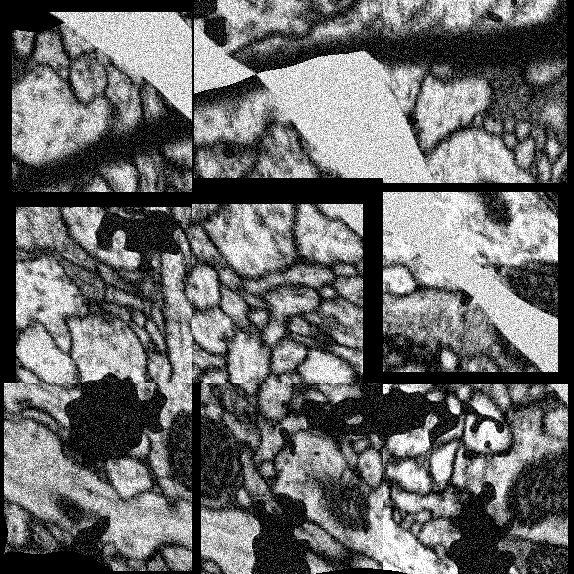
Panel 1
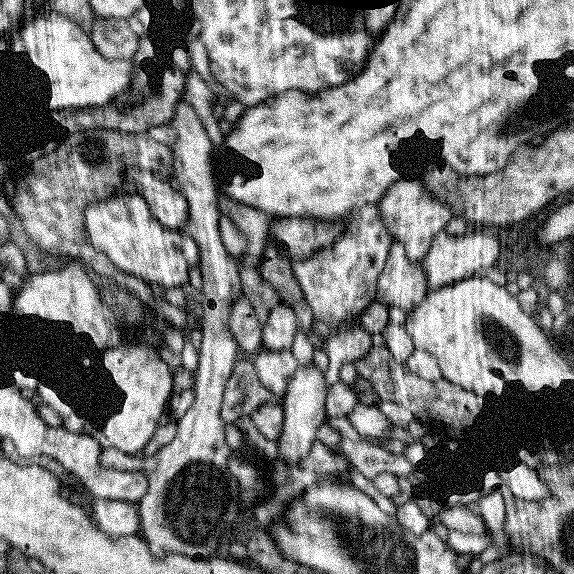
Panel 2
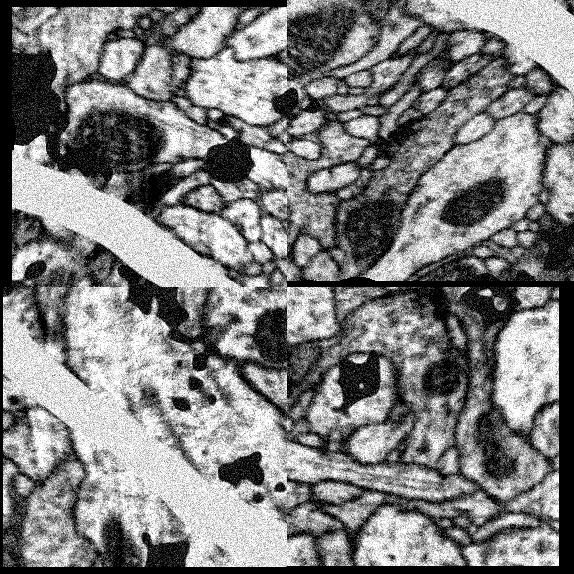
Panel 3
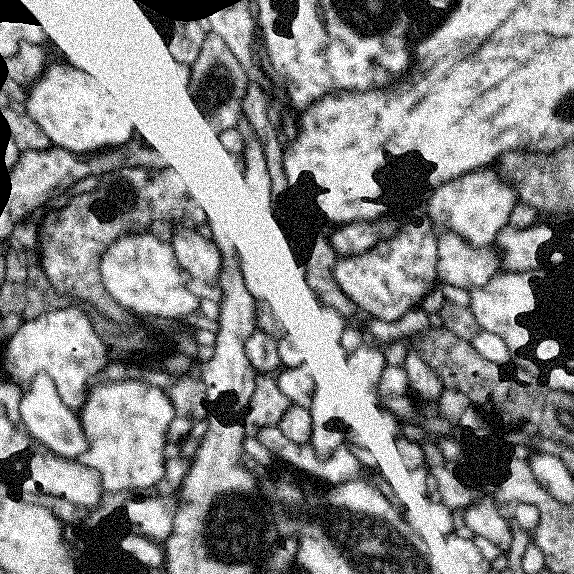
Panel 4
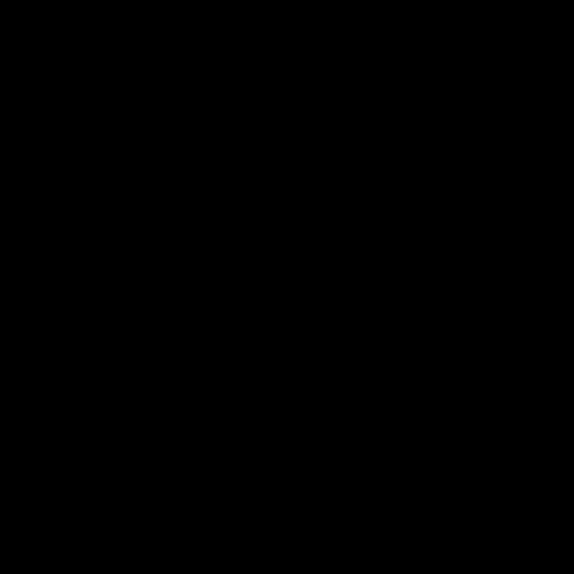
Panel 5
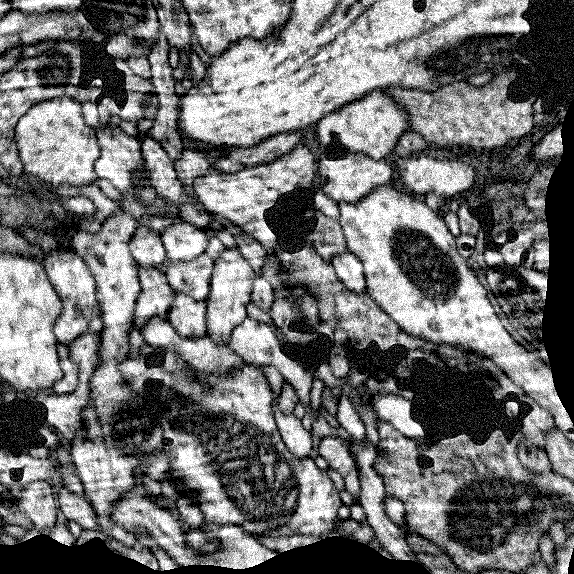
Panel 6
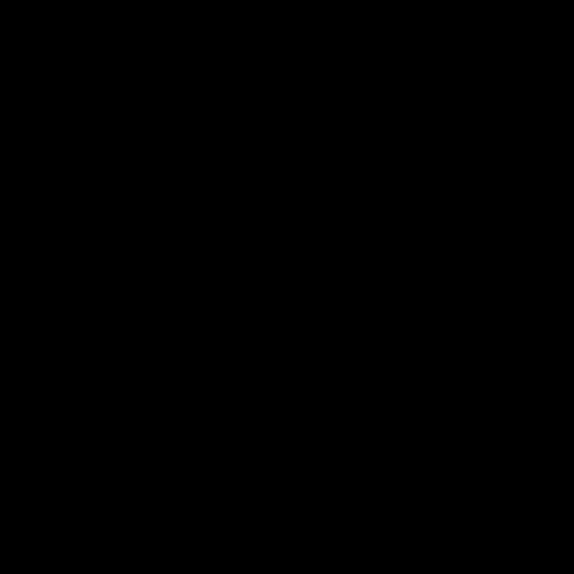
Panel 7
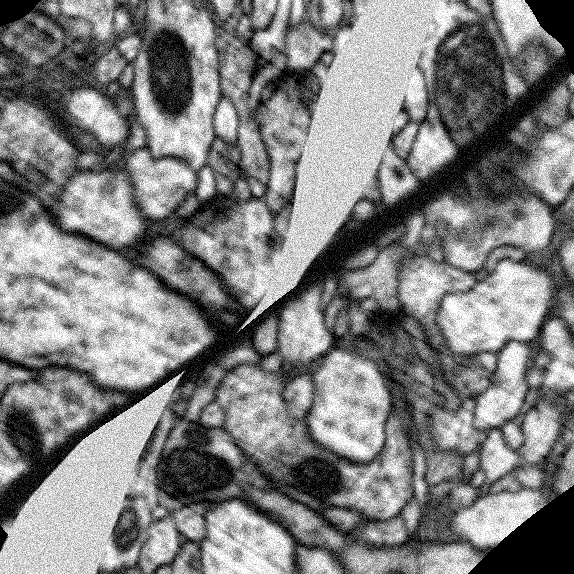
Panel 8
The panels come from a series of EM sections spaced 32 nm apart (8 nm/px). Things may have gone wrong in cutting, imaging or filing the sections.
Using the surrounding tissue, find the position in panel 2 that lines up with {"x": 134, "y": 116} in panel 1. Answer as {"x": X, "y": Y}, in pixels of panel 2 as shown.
{"x": 171, "y": 86}

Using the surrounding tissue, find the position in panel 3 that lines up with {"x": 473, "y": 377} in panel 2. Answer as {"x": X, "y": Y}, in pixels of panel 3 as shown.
{"x": 442, "y": 174}

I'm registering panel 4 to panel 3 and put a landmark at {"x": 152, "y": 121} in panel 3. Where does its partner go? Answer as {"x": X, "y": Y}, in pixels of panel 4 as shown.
{"x": 204, "y": 503}

